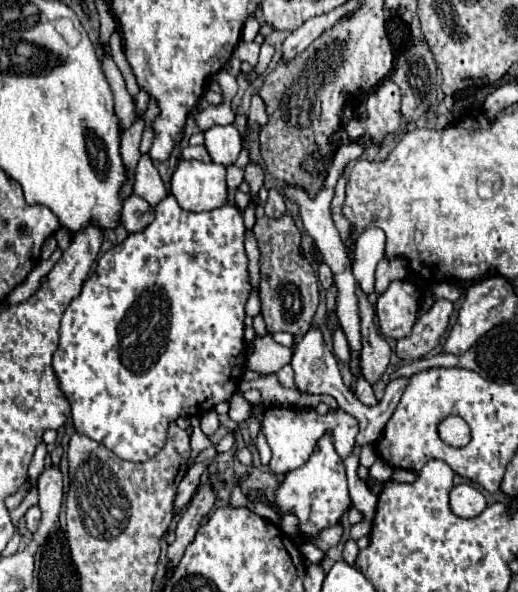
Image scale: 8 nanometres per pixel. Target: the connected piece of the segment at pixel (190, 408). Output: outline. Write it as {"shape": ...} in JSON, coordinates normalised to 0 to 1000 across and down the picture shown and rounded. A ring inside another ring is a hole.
{"shape":[[[326,328],[299,348],[299,372],[272,392],[249,395],[237,412],[207,422],[176,470],[164,473],[160,490],[129,517],[118,541],[118,578],[102,598],[102,628],[110,635],[114,655],[137,682],[137,706],[145,726],[172,736],[183,747],[203,750],[218,767],[249,780],[284,780],[319,753],[319,733],[334,709],[346,703],[388,703],[388,696],[411,693],[423,679],[446,676],[458,659],[469,625],[473,625],[473,574],[469,574],[469,541],[473,541],[473,510],[485,497],[481,459],[477,459],[477,429],[473,429],[473,382],[469,361],[458,348],[434,345],[403,358],[361,358],[342,338]]]}

